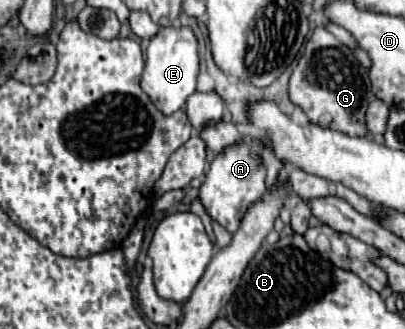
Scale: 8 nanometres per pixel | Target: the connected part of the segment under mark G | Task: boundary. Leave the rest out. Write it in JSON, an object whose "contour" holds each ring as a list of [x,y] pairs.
{"contour":[[[315,28],[313,36],[305,44],[305,52],[289,80],[289,98],[293,104],[303,108],[313,124],[327,126],[349,136],[369,136],[365,126],[365,110],[373,94],[367,70],[357,62],[351,50],[325,28]]]}

